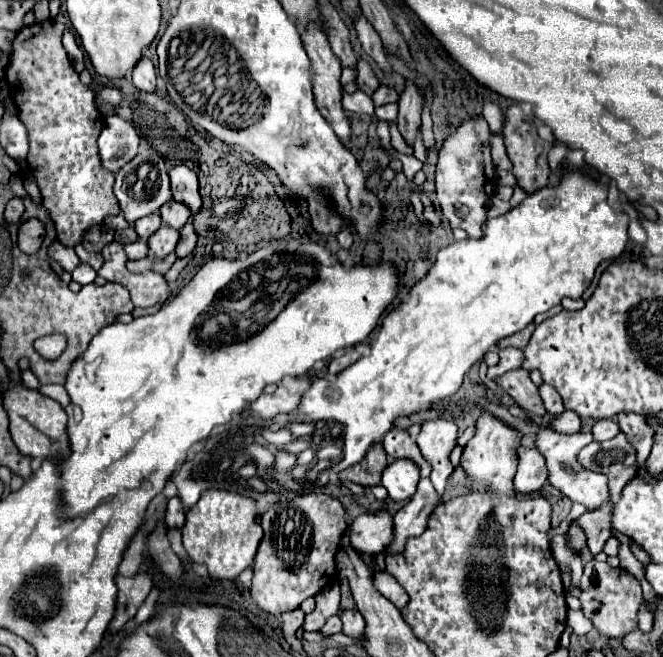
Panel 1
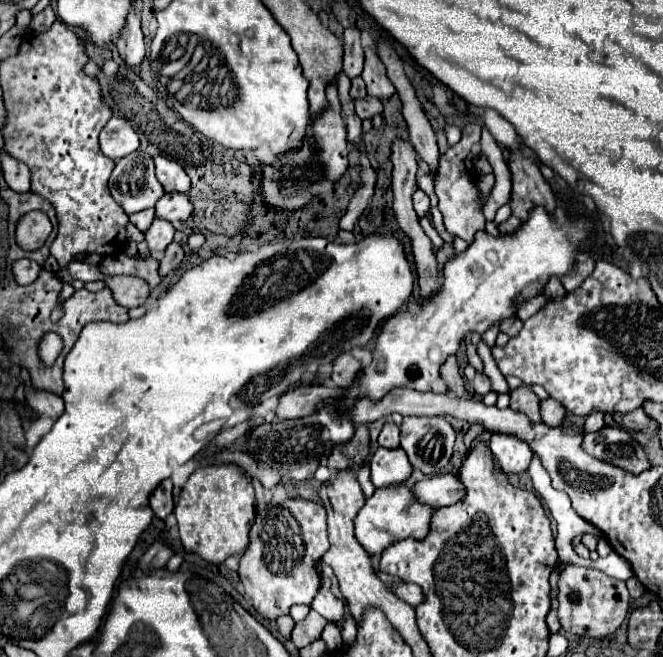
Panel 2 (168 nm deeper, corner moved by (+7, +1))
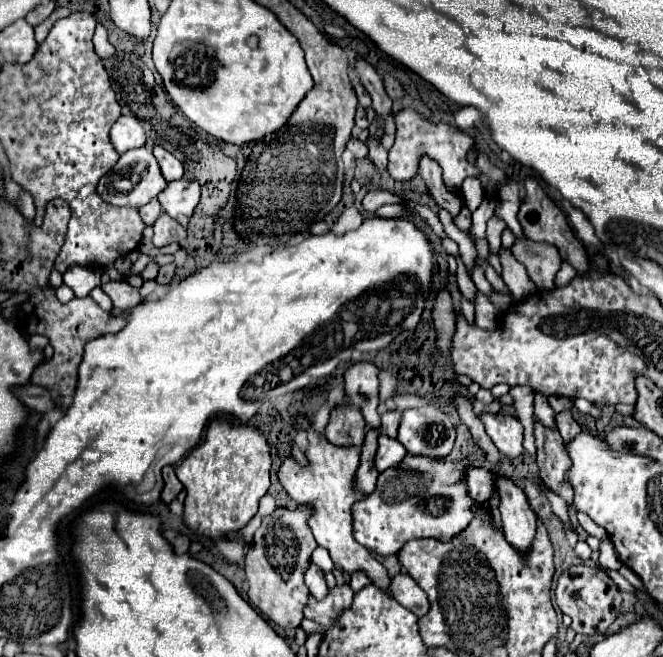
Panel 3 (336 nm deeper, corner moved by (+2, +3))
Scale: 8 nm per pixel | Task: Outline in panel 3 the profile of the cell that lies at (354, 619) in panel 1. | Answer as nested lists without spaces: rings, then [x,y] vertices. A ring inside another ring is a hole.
[[[311,565],[307,569],[305,583],[307,583],[307,587],[309,587],[309,591],[311,591],[311,595],[315,599],[323,599],[323,595],[327,595],[327,591],[329,591],[329,587],[327,587],[327,583],[323,579],[323,571],[317,565]]]

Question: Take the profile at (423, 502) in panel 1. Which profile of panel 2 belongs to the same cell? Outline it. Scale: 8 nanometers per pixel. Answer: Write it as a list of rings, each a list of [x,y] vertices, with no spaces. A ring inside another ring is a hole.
[[[440,473],[426,481],[420,481],[412,487],[418,501],[424,501],[432,507],[448,507],[458,503],[464,497],[464,485],[460,483],[458,475]]]

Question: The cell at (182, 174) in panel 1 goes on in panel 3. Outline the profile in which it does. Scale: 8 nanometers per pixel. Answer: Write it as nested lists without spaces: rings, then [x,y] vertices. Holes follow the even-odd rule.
[[[155,147],[155,149],[153,149],[153,155],[155,155],[157,161],[159,161],[159,167],[161,167],[161,173],[163,173],[165,181],[177,181],[177,179],[181,179],[181,177],[185,175],[183,163],[181,163],[175,155],[171,155],[167,149]]]

